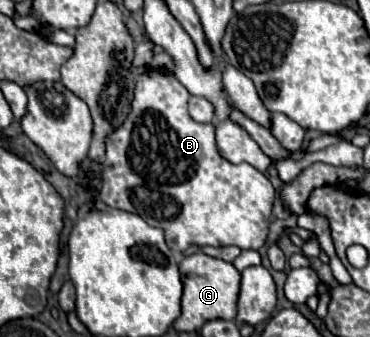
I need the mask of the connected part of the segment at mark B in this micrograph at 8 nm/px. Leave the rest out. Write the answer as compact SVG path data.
M149 68L145 74L137 76L133 110L123 126L107 138L107 152L103 160L103 186L99 190L99 198L111 208L135 212L151 226L163 228L165 240L171 250L183 252L189 246L221 248L227 244L239 244L243 250L249 250L255 244L263 244L267 238L267 220L271 216L271 206L275 198L271 182L251 164L231 164L221 158L215 146L213 124L199 124L191 120L187 112L187 100L189 92L169 72Z

